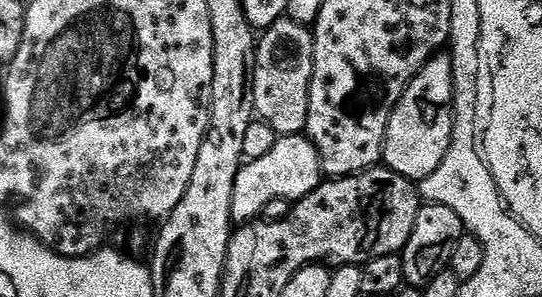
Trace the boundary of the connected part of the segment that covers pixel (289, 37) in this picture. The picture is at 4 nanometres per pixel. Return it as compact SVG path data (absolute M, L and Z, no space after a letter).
M288 17L276 20L276 24L272 24L268 29L261 31L260 37L257 39L254 47L254 72L250 80L250 91L252 92L252 100L254 101L254 113L257 121L268 124L274 129L275 135L283 134L300 134L305 131L308 124L308 100L310 99L310 85L312 84L312 68L314 67L314 36L311 27L301 26L298 22L294 22Z

